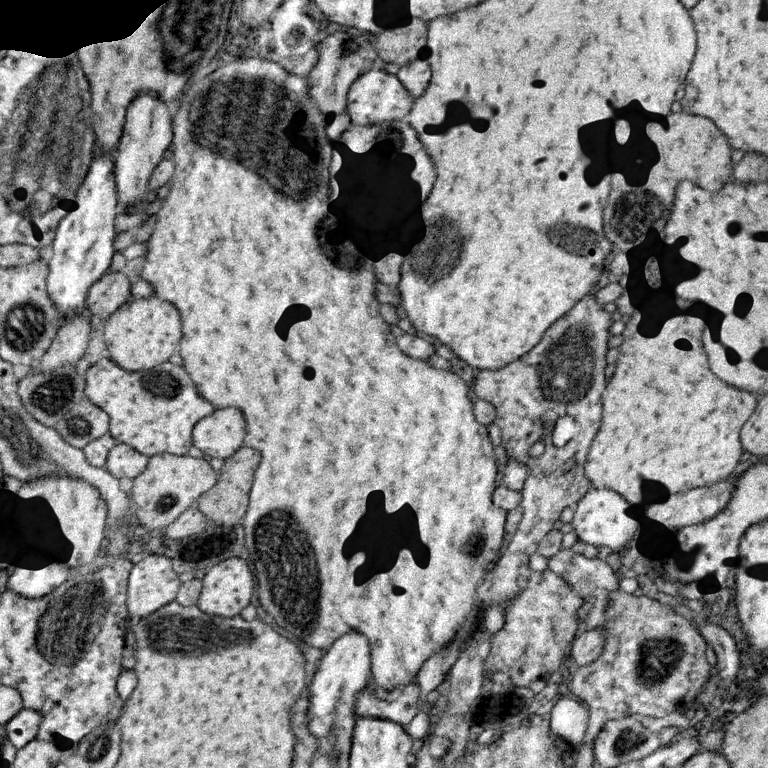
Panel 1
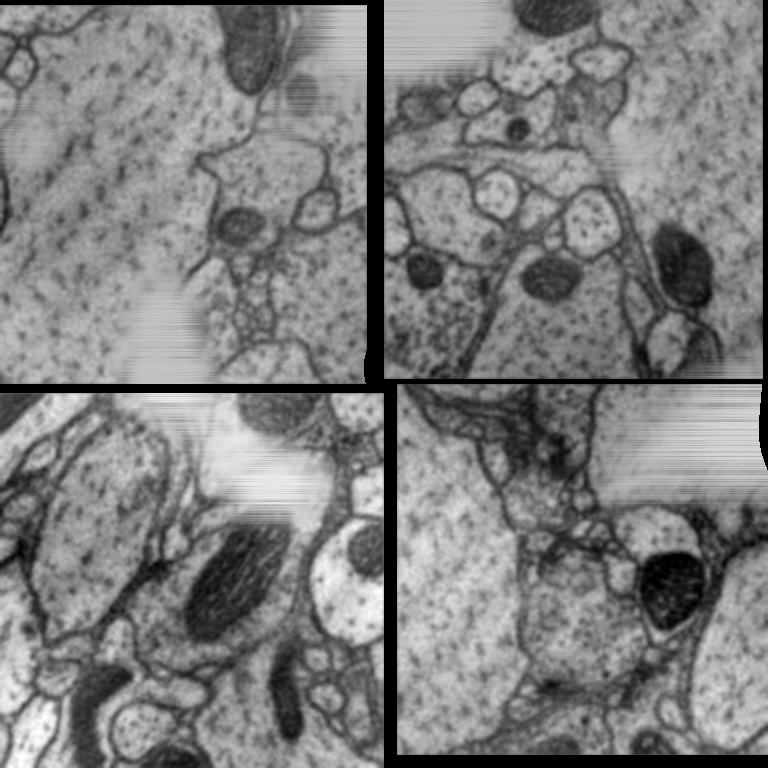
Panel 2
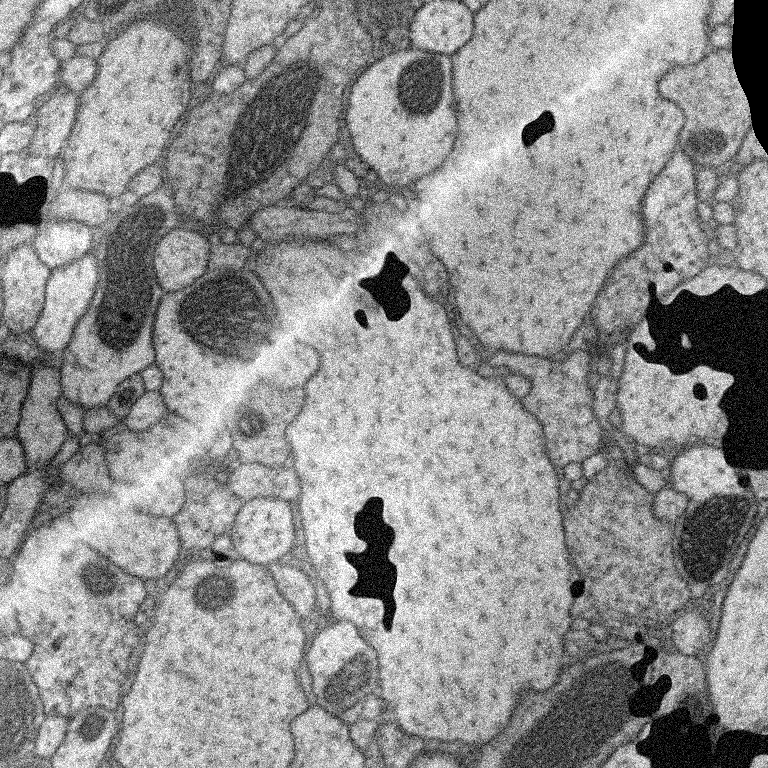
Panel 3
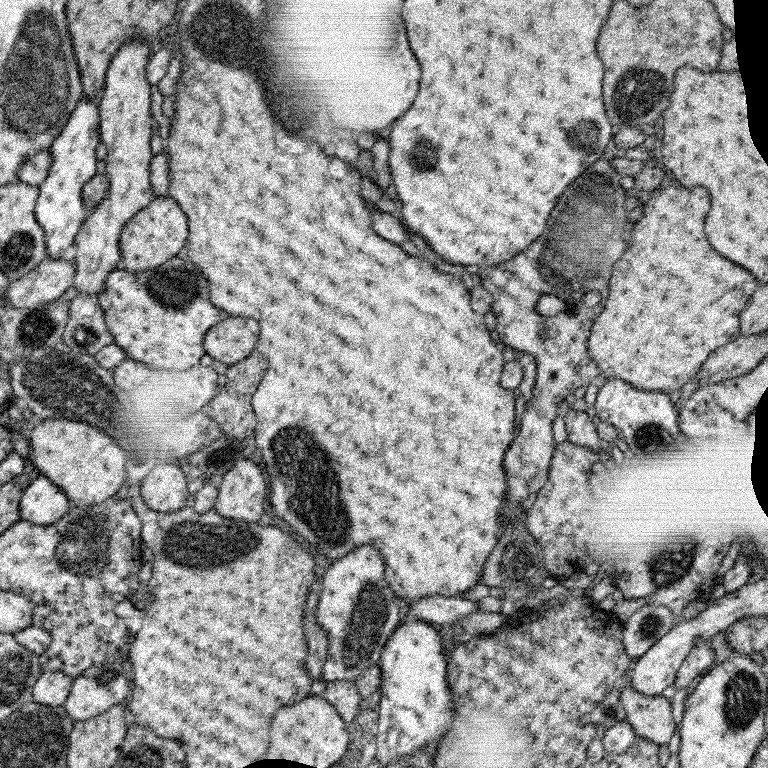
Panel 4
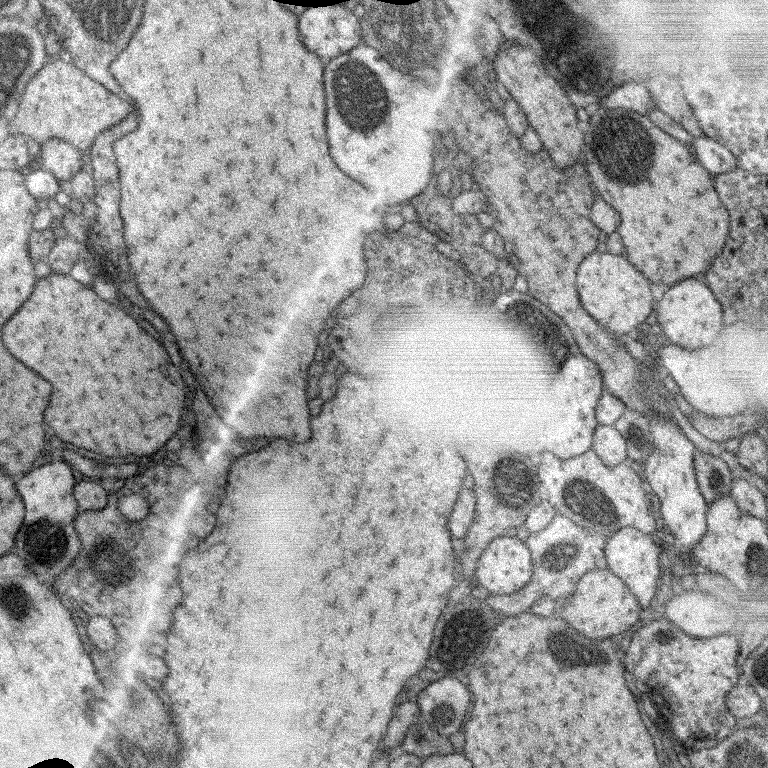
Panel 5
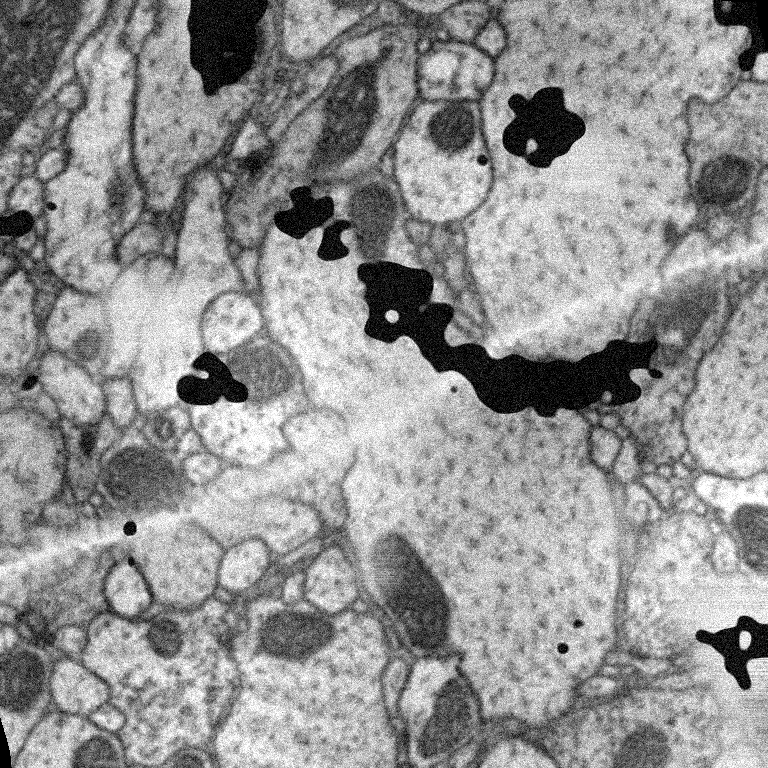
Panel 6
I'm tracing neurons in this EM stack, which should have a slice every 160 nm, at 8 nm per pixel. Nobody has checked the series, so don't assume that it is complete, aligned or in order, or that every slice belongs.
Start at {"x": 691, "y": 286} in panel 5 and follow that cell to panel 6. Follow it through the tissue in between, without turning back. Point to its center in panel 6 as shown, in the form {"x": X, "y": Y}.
{"x": 96, "y": 201}

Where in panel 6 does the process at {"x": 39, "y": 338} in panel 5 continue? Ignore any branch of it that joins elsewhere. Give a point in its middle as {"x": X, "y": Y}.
{"x": 756, "y": 393}

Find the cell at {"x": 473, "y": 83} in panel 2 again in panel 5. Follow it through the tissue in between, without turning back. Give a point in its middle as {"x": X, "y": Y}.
{"x": 609, "y": 446}

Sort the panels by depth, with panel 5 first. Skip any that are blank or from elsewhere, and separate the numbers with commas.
5, 3, 2, 6, 4, 1

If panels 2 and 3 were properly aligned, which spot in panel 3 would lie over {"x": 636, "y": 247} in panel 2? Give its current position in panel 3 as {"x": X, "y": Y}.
{"x": 308, "y": 553}

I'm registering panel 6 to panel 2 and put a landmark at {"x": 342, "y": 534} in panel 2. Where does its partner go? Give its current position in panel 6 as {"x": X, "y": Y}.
{"x": 423, "y": 114}

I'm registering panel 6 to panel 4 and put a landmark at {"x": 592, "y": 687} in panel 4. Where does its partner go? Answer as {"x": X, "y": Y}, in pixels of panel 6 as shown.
{"x": 685, "y": 767}

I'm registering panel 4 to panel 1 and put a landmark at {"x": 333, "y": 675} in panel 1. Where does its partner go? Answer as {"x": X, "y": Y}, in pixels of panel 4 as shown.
{"x": 355, "y": 569}

